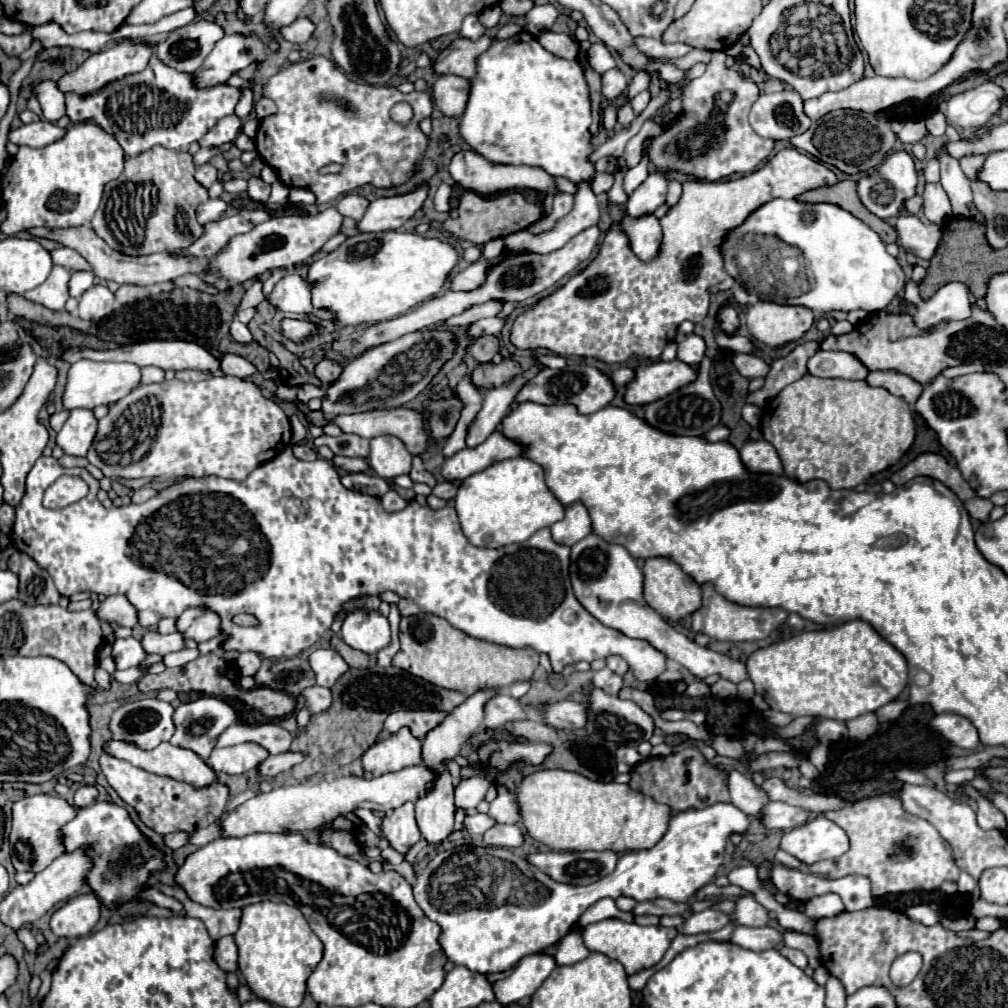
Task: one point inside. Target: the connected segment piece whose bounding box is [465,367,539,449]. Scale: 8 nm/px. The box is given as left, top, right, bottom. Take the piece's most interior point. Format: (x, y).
(494, 408)

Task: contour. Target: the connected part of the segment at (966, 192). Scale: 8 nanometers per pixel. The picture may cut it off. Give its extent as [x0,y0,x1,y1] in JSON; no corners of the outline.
[939,155,973,219]

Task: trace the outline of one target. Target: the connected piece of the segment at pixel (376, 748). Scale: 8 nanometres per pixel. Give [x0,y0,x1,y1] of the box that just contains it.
[363,727,421,775]

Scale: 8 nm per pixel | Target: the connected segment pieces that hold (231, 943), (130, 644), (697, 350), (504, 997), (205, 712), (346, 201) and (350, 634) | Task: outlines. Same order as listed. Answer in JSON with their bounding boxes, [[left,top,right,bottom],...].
[[215,935,237,973],[113,637,147,669],[677,335,705,369],[493,953,557,1005],[171,697,237,759],[337,195,369,221],[341,607,391,655]]

